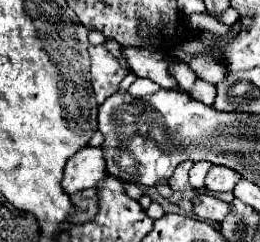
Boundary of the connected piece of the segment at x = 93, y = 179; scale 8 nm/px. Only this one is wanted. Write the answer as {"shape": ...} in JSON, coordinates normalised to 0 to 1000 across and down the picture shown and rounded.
{"shape":[[[327,607],[258,665],[242,781],[281,806],[312,781],[365,773],[404,731],[412,665],[396,657],[396,607]]]}

